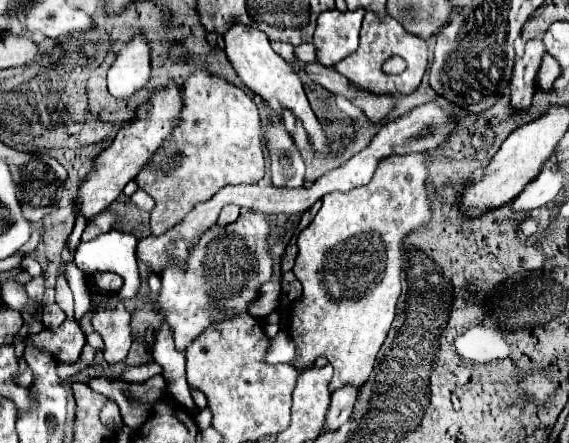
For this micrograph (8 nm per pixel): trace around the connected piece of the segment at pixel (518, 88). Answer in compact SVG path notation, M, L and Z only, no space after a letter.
M536 38L526 44L524 56L516 60L514 76L510 84L510 104L514 110L530 108L532 96L536 92L536 74L538 74L544 52L546 50L544 50L542 40Z

